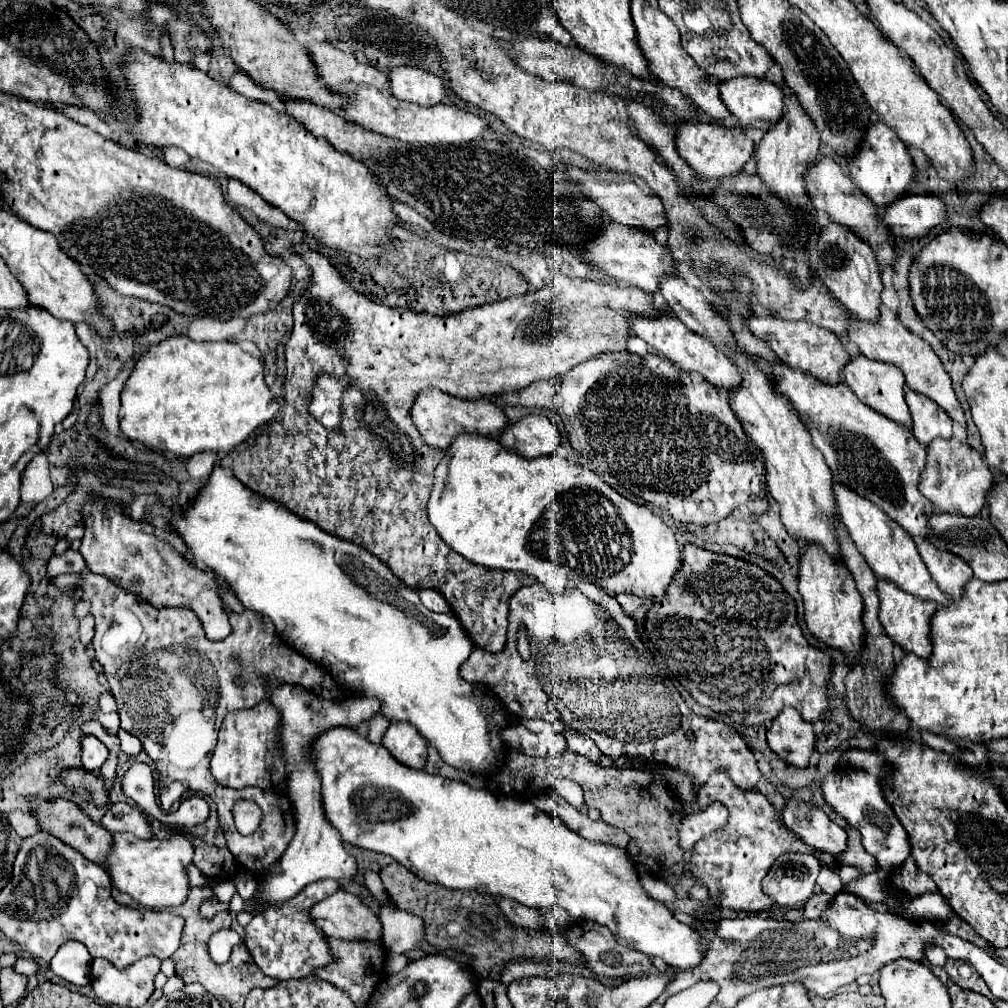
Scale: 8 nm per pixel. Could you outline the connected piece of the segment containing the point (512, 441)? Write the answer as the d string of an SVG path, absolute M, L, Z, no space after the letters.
M529 414L511 424L499 438L505 448L511 448L529 458L549 456L559 446L559 430L547 416Z

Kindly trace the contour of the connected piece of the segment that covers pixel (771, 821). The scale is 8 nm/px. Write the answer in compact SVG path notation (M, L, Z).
M713 774L697 794L699 810L707 810L709 804L721 802L728 810L727 824L719 830L703 836L691 852L689 870L695 880L699 880L709 890L709 902L705 902L695 914L699 920L707 920L711 910L733 910L733 912L765 912L775 906L767 894L761 890L761 880L773 866L773 862L789 850L811 852L811 848L793 834L785 830L782 817L768 801L757 791L742 790L725 774Z

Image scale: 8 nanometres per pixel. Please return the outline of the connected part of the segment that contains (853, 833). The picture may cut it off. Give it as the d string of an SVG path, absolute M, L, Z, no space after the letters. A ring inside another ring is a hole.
M847 826L847 834L849 834L847 850L845 850L845 854L841 854L841 856L837 858L837 862L839 862L839 864L855 866L855 868L859 868L859 870L865 872L865 874L867 874L867 872L875 872L875 870L877 870L877 862L875 862L875 858L873 858L871 854L865 852L865 848L863 848L863 844L861 844L861 834L859 834L857 830L849 828L849 826Z

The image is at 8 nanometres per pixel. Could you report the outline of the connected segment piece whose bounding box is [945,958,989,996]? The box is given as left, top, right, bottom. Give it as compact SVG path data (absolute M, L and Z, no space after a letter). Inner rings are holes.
M947 958L945 970L947 970L947 974L951 976L951 980L953 980L955 984L959 984L961 988L965 988L965 990L975 990L975 992L979 992L979 994L983 994L983 996L989 994L987 984L981 980L979 972L971 968L971 964L961 962L961 960Z

